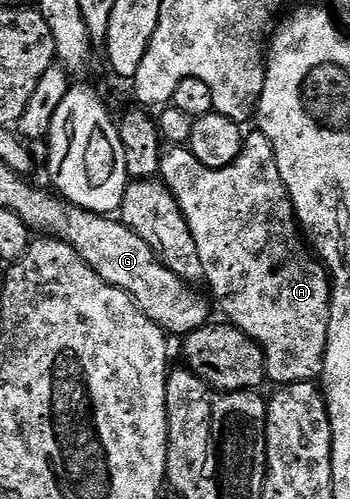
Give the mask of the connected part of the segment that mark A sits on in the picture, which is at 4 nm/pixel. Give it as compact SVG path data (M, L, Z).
M249 132L238 159L221 169L198 163L187 147L172 147L160 158L159 176L174 195L190 227L190 235L194 235L194 243L198 243L204 281L220 300L228 316L225 318L264 348L267 380L276 381L277 386L316 381L324 372L332 283L328 270L317 260L302 236L290 191L286 191L286 183L282 183L282 175L278 175L270 139L266 139L262 132Z

